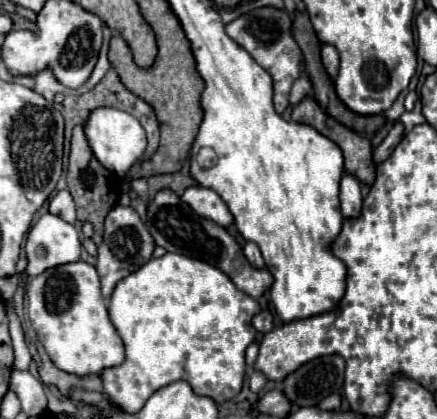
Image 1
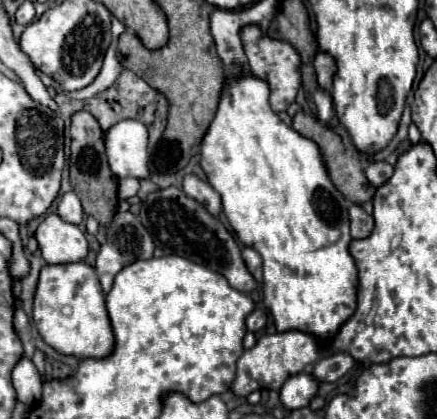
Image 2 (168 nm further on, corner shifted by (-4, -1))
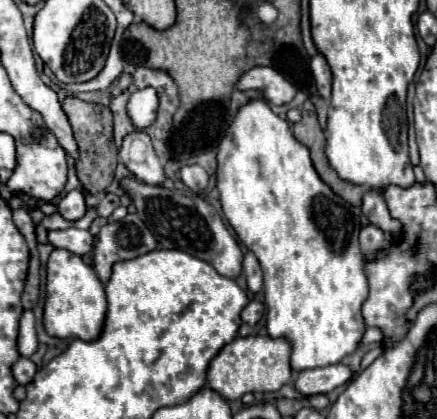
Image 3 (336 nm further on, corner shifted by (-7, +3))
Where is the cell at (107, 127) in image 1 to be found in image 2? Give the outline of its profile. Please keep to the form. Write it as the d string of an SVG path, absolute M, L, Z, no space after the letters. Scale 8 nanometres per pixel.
M123 120L105 134L109 166L117 178L149 178L147 130L137 120Z

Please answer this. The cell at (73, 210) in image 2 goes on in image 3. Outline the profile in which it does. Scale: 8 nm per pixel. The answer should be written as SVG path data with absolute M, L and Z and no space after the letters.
M70 190L58 204L60 216L66 220L80 220L86 214L86 204L84 204L84 192L82 190Z

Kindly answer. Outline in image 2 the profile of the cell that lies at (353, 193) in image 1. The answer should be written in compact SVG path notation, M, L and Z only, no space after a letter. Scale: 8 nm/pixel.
M353 204L349 208L349 220L351 220L351 236L355 240L361 240L361 238L367 238L371 232L373 232L373 218L369 218L361 206Z

